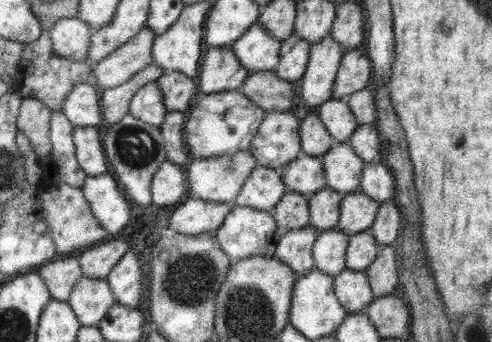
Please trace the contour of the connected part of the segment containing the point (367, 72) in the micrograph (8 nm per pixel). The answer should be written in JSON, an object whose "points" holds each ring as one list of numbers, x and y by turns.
{"points":[[364,48,344,49,333,84,333,98,345,99,351,93,372,87,372,64]]}

